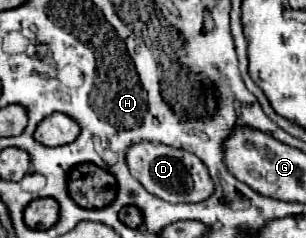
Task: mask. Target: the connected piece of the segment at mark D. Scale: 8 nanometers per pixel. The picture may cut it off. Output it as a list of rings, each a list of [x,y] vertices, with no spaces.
[[[142,141],[128,149],[126,161],[128,161],[130,173],[144,185],[144,189],[168,203],[200,203],[214,193],[214,181],[206,165],[196,155],[184,149]]]

